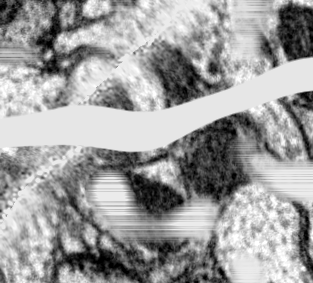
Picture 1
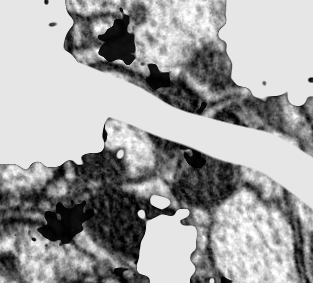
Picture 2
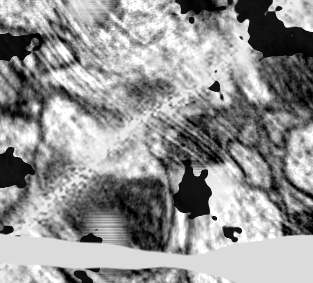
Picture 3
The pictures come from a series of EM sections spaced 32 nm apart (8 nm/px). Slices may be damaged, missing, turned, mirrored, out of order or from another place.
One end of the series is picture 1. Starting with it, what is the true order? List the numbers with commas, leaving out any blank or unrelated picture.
1, 2, 3

